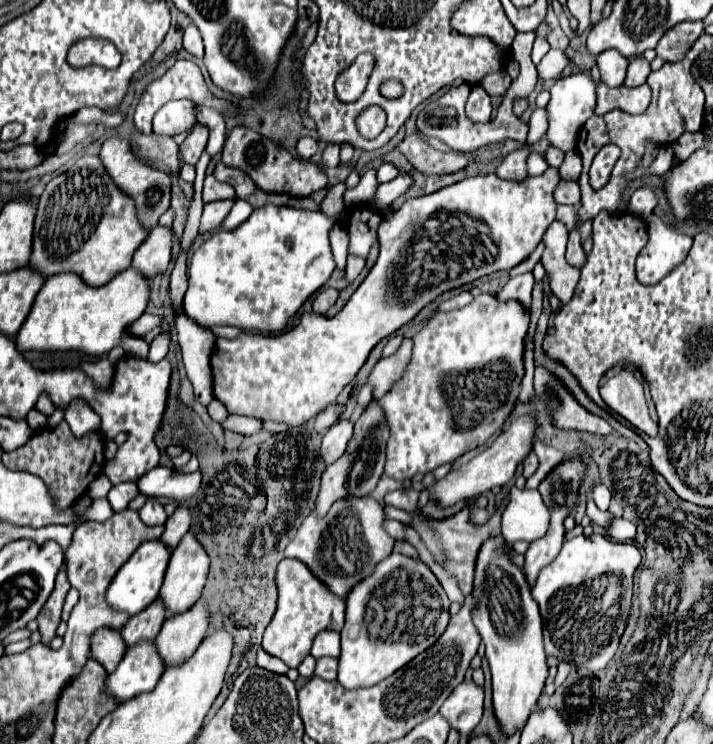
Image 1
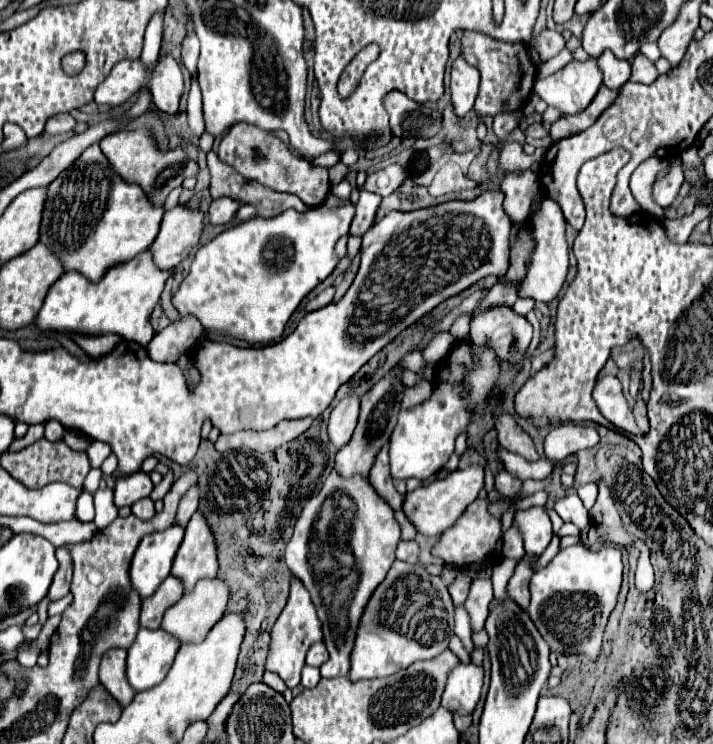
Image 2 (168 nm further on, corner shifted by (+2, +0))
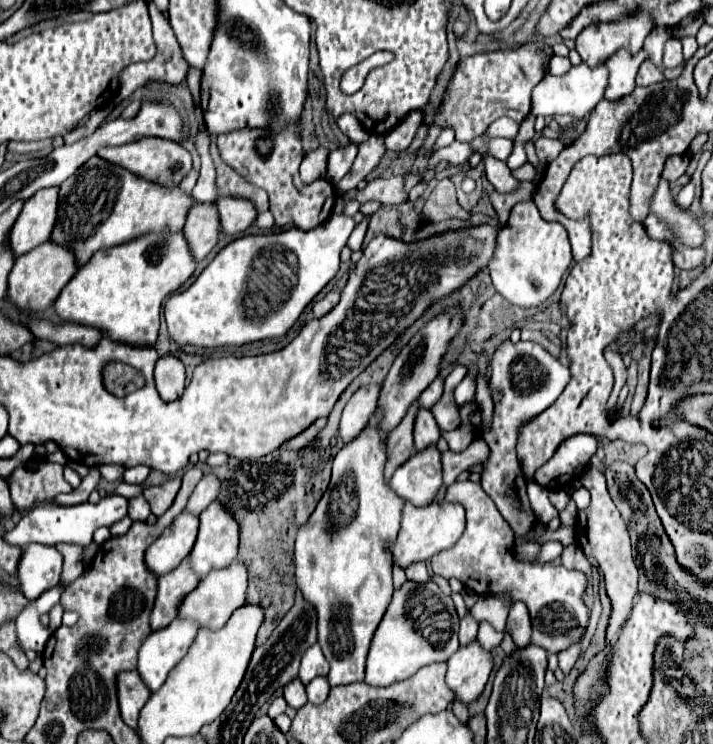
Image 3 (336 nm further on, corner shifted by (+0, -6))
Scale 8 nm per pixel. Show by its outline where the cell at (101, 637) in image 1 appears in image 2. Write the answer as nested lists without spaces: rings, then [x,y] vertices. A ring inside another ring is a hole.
[[[112,649],[102,657],[100,663],[100,683],[116,697],[116,701],[126,707],[132,703],[136,691],[130,687],[126,679],[126,651],[122,649]]]

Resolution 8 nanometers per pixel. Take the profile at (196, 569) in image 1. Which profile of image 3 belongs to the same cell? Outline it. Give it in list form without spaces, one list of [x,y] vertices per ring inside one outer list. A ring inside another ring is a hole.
[[[214,501],[200,513],[198,539],[188,555],[192,571],[204,579],[212,569],[228,567],[238,553],[238,523]]]

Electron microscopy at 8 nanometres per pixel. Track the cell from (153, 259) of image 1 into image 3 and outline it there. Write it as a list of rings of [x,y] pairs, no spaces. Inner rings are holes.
[[[196,203],[186,217],[186,225],[182,227],[184,239],[188,241],[190,253],[194,255],[194,261],[202,261],[210,249],[218,241],[220,221],[218,221],[218,209],[214,203]]]

